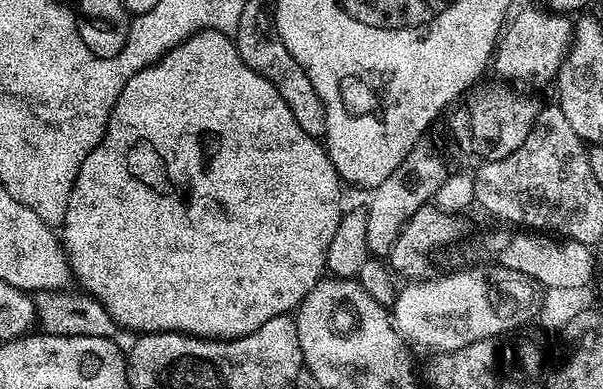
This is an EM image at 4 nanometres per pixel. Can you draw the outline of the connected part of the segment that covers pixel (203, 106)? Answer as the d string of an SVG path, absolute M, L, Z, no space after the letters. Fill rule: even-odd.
M202 31L201 34L194 36L191 40L186 40L181 47L177 47L170 52L165 59L159 60L150 68L146 68L140 74L134 76L125 90L124 104L115 114L113 123L110 125L107 137L103 140L101 146L97 147L94 152L84 161L80 169L78 179L74 182L74 188L68 201L66 210L66 222L60 231L60 242L66 252L66 260L70 262L70 273L76 279L80 279L89 289L89 294L106 308L106 311L114 319L119 328L134 331L133 333L157 333L160 331L177 331L180 335L189 335L207 341L229 341L239 339L264 325L266 321L272 321L274 317L289 315L301 305L306 299L307 293L314 287L317 287L327 270L326 258L329 253L329 246L332 245L332 239L336 234L337 226L340 225L341 217L344 212L342 206L342 190L344 184L338 177L338 171L332 165L330 152L319 140L314 139L292 117L292 109L284 101L284 97L278 92L277 86L267 76L258 75L244 61L238 52L238 44L229 34L220 31Z

